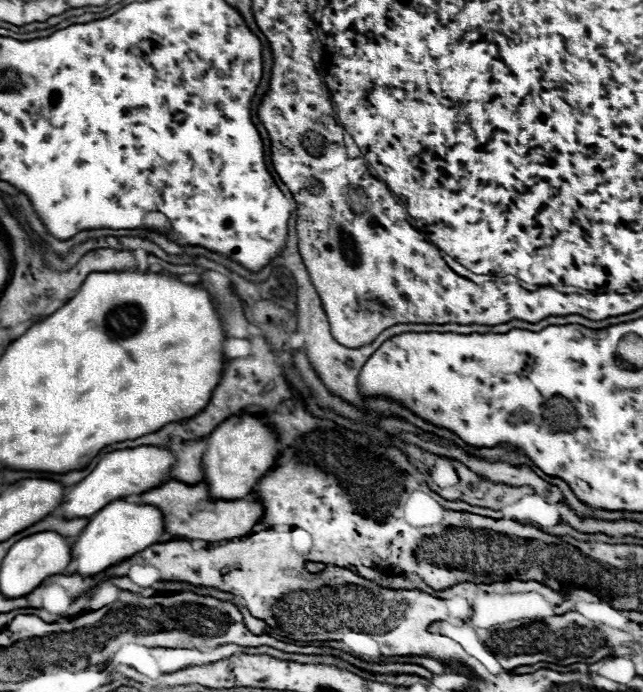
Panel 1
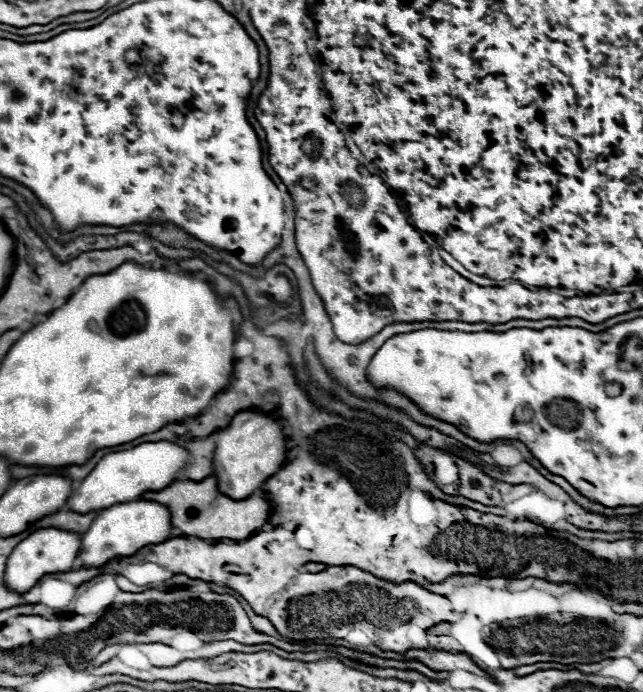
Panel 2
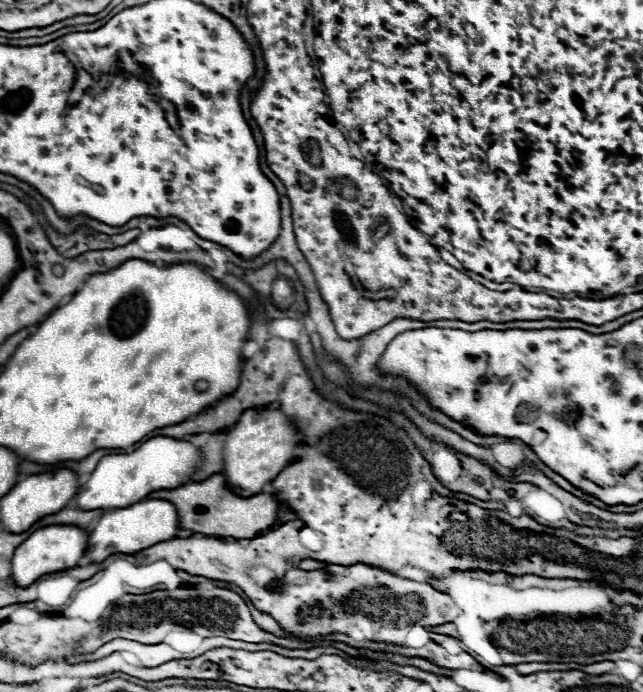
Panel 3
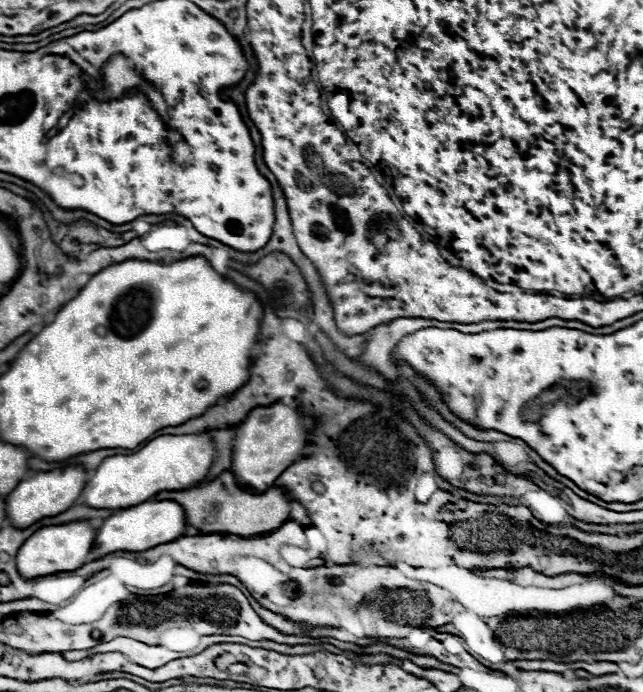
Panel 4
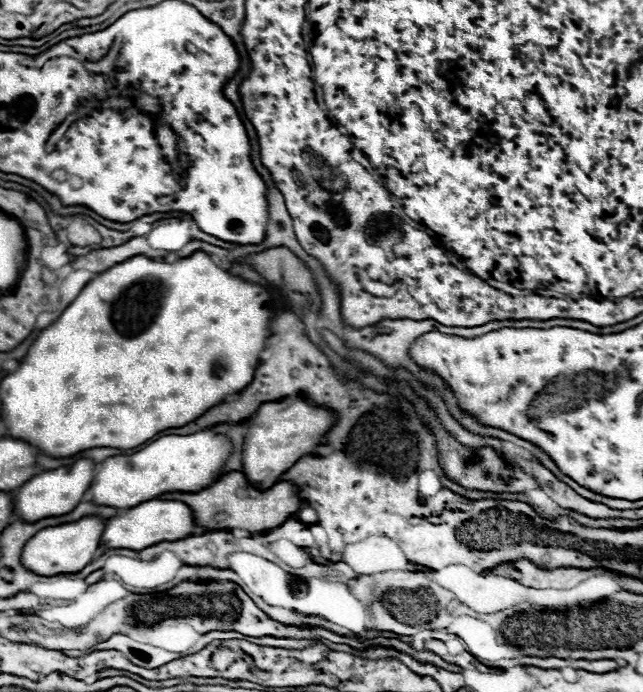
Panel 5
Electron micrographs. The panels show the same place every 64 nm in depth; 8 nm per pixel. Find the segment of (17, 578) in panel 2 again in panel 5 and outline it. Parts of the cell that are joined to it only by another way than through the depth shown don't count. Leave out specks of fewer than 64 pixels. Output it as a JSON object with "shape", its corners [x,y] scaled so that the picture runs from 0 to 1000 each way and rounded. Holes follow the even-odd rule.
{"shape":[[[131,746],[118,754],[106,754],[96,760],[81,760],[62,766],[34,795],[34,815],[40,821],[50,821],[50,827],[62,832],[87,832],[87,829],[115,829],[134,821],[149,801],[149,792],[156,789],[159,769],[165,763],[165,751],[156,746]]]}

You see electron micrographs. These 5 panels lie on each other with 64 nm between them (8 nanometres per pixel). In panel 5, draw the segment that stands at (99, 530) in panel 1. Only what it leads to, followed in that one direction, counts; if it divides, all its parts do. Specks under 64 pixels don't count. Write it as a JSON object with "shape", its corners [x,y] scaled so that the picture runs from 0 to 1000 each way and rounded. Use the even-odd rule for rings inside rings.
{"shape":[[[230,723],[215,728],[212,734],[199,734],[193,743],[177,746],[168,751],[165,766],[159,772],[159,789],[171,792],[199,792],[199,795],[224,795],[236,786],[255,780],[280,780],[299,772],[302,766],[302,746],[292,728],[277,723]]]}

